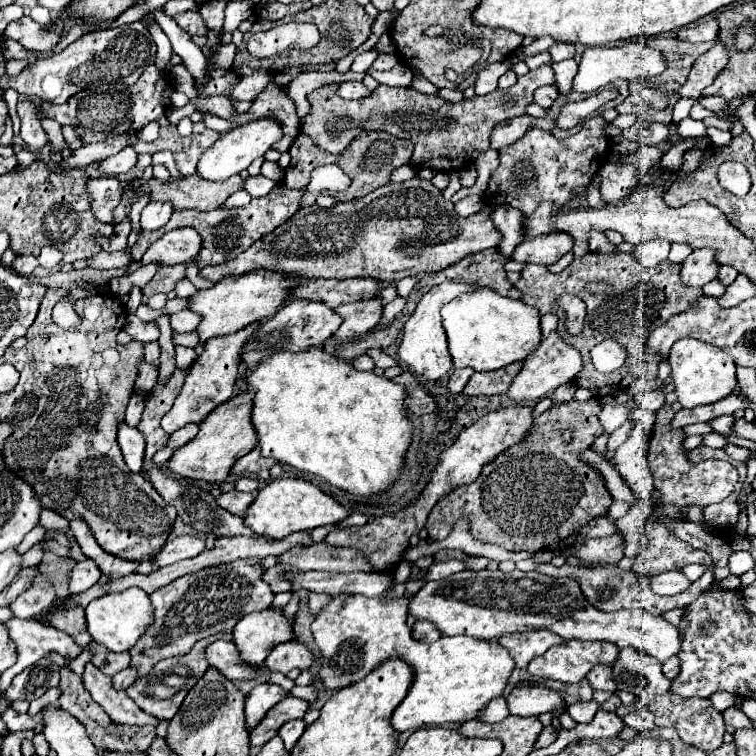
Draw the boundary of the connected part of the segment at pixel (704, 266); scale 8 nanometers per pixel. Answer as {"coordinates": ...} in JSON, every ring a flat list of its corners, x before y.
{"coordinates":[[695,249,681,265,681,281,685,285,703,287,705,283,717,279,719,263,713,249]]}

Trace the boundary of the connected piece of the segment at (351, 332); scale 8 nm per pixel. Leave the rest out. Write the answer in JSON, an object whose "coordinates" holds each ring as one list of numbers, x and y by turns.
{"coordinates":[[381,299,371,301,359,301,359,303,347,303,341,307,335,307,337,315,341,315,343,323,333,335,337,341,349,341,359,339,365,333,369,333,381,319]]}

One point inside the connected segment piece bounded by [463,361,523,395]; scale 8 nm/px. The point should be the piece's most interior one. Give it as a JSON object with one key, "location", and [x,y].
{"location":[493,382]}

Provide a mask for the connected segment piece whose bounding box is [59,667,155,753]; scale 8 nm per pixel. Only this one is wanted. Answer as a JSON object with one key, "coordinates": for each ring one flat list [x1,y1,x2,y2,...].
{"coordinates":[[67,667,61,669,61,683,59,689,63,691,59,697,59,707,65,709,67,713,71,713,73,717,77,717,83,725,85,731,91,739,91,743,99,749,99,751,119,751,119,753,145,753,149,749,149,743,153,743,155,739,155,727,127,727,127,725,117,725,109,719,109,715,105,715,105,711,91,699,89,691,83,687,83,681,79,675,71,673]]}

